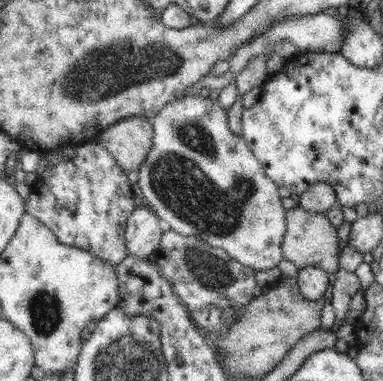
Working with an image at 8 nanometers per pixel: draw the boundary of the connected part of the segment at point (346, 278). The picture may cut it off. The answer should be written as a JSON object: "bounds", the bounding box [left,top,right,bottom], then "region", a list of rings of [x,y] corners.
{"bounds":[328,267,361,324],"region":[[[338,267],[333,273],[333,284],[328,291],[328,303],[333,307],[337,324],[347,314],[349,300],[358,289],[361,289],[361,285],[359,285],[357,277],[352,272],[347,272],[345,269]]]}

